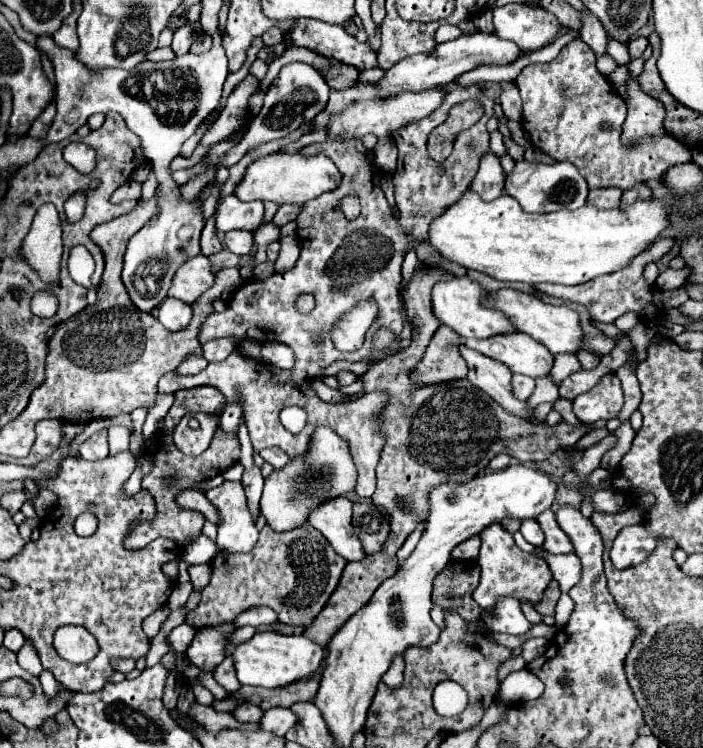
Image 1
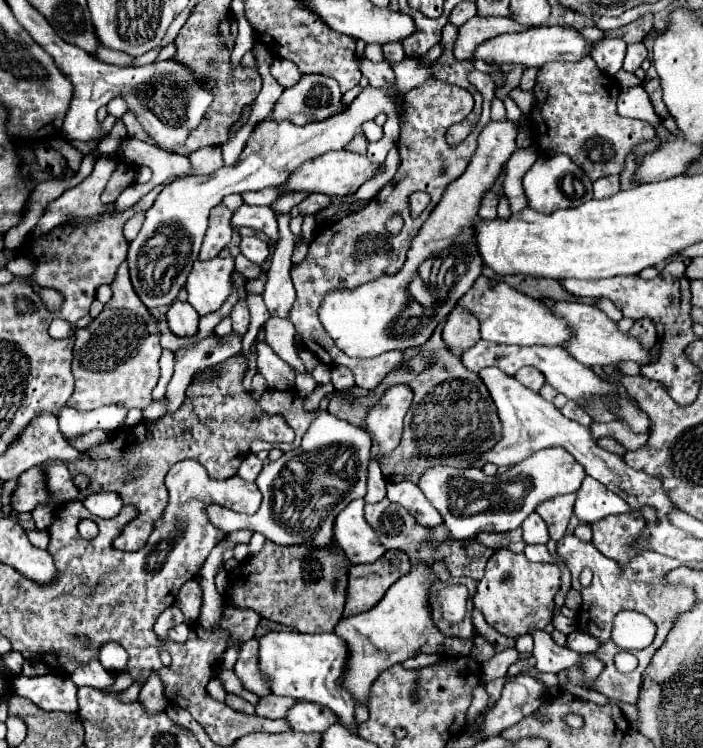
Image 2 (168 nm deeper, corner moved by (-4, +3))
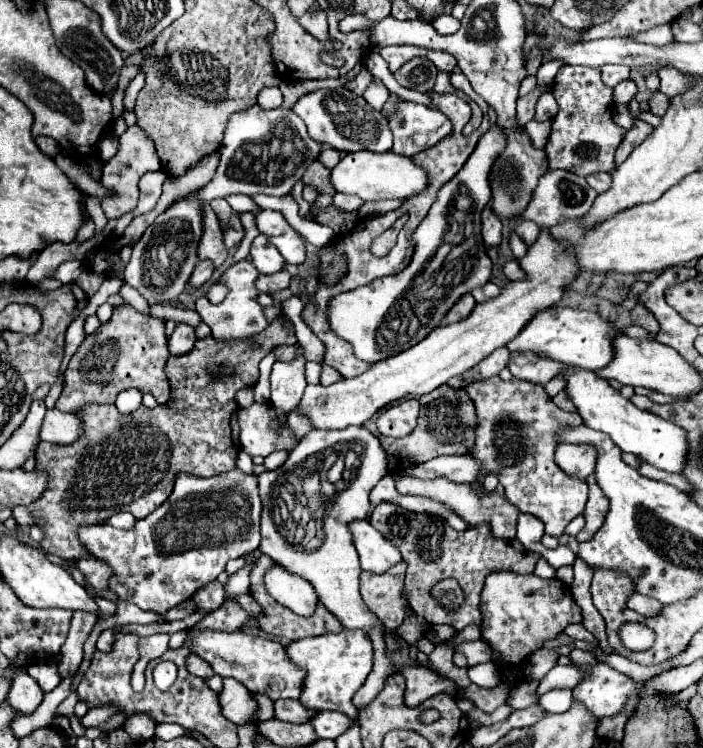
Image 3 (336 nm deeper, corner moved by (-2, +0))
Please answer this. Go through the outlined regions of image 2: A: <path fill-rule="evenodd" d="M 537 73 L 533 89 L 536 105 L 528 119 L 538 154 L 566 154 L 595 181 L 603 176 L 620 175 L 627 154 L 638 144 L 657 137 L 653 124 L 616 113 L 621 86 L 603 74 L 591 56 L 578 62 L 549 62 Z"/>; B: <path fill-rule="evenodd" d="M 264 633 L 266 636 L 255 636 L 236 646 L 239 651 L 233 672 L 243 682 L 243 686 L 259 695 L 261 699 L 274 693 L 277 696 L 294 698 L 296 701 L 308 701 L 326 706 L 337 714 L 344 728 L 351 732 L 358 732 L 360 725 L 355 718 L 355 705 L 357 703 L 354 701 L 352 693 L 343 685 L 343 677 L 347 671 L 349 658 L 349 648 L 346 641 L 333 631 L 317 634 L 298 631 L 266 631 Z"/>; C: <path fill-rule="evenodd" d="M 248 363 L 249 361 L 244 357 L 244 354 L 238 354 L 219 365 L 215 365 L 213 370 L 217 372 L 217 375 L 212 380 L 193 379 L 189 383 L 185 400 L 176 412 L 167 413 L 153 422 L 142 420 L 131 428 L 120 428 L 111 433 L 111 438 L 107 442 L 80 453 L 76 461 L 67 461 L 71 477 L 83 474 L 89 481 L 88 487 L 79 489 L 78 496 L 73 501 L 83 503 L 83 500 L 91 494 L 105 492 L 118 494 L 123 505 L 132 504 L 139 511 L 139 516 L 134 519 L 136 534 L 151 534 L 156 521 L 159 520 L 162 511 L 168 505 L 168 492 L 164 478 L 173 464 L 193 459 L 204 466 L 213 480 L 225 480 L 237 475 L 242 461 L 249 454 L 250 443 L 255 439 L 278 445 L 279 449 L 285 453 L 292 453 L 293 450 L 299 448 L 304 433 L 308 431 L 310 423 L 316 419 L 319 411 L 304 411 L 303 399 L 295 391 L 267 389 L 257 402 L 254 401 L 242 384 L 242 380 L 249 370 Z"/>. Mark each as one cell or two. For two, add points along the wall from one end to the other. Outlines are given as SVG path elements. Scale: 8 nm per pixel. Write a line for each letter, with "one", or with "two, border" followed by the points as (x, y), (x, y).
A: one
B: two, border (258, 636), (258, 667), (268, 679), (269, 688), (273, 692)
C: two, border (257, 402), (263, 413), (278, 414), (294, 433), (292, 441), (277, 444)

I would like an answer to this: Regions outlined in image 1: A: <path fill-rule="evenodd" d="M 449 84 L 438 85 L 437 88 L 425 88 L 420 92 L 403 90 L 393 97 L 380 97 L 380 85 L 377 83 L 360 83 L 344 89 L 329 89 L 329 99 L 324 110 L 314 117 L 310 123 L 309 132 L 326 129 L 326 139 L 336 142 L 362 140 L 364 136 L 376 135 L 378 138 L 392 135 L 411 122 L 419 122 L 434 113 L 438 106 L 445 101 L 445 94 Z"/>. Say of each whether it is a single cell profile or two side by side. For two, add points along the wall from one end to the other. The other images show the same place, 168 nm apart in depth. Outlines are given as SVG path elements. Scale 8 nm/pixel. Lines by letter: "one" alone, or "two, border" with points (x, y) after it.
A: one

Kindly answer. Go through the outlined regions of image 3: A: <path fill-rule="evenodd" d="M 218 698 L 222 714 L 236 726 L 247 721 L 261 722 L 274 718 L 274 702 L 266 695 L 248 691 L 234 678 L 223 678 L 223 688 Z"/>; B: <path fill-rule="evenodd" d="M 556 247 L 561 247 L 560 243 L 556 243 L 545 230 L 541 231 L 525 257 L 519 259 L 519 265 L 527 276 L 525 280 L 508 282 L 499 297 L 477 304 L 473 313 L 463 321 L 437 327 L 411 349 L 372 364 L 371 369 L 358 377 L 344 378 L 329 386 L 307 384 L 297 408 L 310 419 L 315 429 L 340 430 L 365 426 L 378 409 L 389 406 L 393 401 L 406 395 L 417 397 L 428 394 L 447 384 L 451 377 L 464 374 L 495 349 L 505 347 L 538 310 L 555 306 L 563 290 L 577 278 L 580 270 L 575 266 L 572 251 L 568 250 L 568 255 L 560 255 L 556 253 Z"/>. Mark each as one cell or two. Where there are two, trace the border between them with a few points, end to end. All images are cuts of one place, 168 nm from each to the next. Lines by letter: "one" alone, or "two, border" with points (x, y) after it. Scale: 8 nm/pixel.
A: two, border (251, 692), (250, 694), (256, 704), (256, 717), (258, 721)
B: one

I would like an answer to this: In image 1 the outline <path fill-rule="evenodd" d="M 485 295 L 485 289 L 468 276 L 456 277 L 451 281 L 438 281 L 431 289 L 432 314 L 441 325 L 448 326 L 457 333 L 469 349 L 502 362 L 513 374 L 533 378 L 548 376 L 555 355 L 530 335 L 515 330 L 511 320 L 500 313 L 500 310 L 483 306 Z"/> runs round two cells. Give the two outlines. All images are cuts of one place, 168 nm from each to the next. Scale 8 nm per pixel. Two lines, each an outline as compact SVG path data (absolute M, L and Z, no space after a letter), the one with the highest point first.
M468 276L456 277L451 281L438 281L431 289L431 309L441 325L448 326L461 337L462 342L469 338L484 340L499 334L515 332L515 326L500 310L483 306L483 298L487 292L480 284L475 283Z
M515 330L513 333L499 334L484 340L469 338L463 341L469 349L482 353L510 368L513 374L528 377L548 376L555 355L530 335Z

